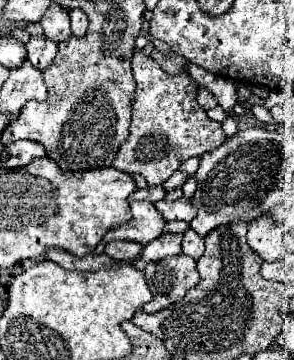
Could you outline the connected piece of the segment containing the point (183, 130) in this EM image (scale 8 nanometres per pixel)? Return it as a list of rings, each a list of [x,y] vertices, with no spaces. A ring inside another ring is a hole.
[[[142,50],[132,54],[130,64],[136,80],[130,136],[120,146],[114,166],[130,176],[138,174],[146,178],[148,186],[162,186],[184,160],[216,150],[226,140],[226,134],[222,132],[220,124],[212,122],[206,116],[206,110],[198,106],[196,98],[202,86],[194,82],[188,72],[168,74]]]

